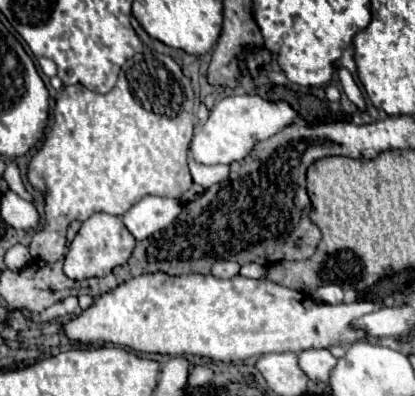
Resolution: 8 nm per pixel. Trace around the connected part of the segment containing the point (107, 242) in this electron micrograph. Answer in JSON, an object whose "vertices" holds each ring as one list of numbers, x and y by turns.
{"vertices":[[96,212,88,220,82,222,76,238,72,240,70,250,64,258,64,274,72,280,106,276,112,272,114,266,120,266,130,258,134,244,136,244,136,240,134,240,134,236,130,236,130,232,126,232,126,226,122,224,120,216]]}

